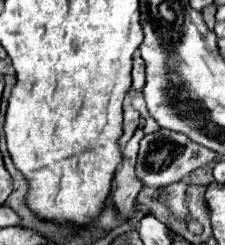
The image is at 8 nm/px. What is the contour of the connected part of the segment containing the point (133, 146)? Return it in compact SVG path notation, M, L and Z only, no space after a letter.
M139 127L135 131L135 135L129 139L127 147L123 149L123 161L115 173L115 191L113 191L113 203L115 207L123 213L131 217L133 211L133 201L137 197L137 193L141 191L141 183L135 179L135 159L137 159L137 151L139 151L139 141L143 139L143 129Z

